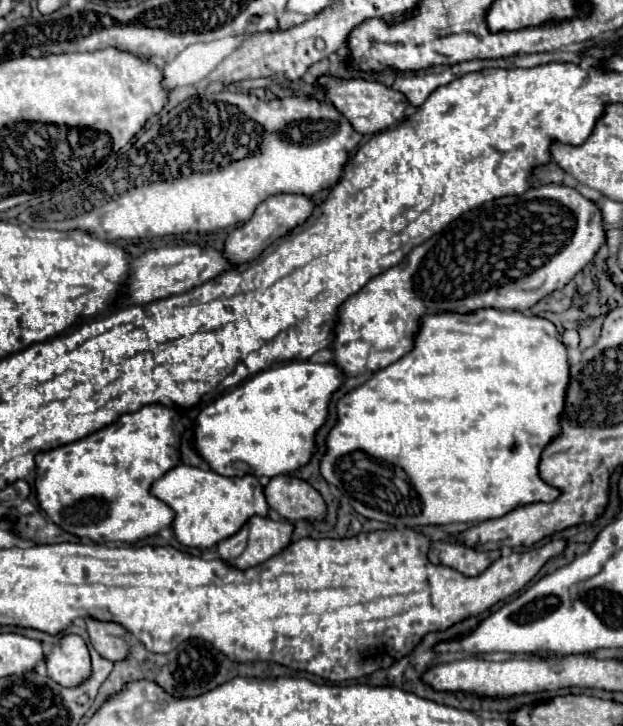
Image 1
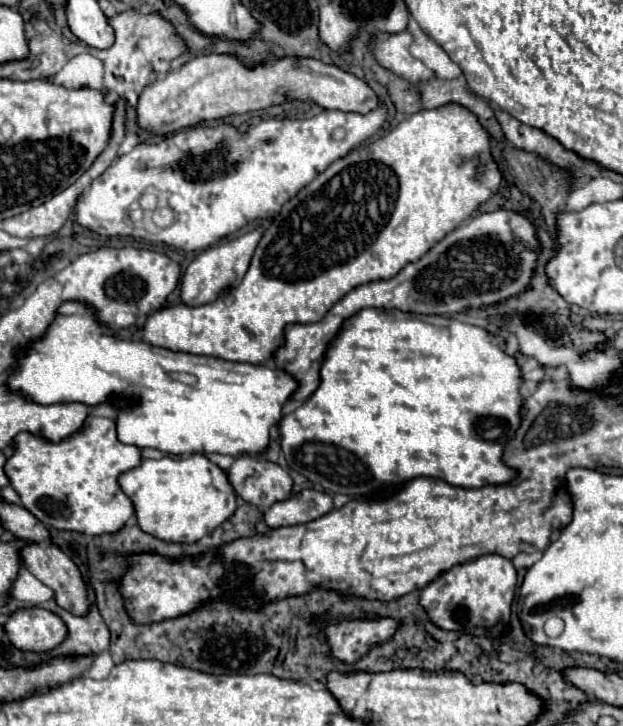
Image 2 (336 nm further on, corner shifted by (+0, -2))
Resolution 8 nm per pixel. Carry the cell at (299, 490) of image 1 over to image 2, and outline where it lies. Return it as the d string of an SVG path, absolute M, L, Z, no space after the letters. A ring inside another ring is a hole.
M254 455L236 457L232 467L226 471L226 475L228 475L228 481L232 483L234 493L238 497L242 497L244 501L248 501L256 507L262 507L262 509L268 509L274 501L288 499L290 493L292 493L290 475L280 465L276 465L272 461L266 461L266 459L260 459L260 457L254 457Z

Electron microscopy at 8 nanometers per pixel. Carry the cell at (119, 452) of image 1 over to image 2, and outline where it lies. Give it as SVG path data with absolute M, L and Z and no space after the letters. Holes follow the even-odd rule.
M88 415L82 429L60 443L52 443L34 433L18 433L4 471L22 505L44 525L102 535L118 531L134 515L134 505L120 489L116 477L138 467L140 461L138 447L118 441L114 419Z

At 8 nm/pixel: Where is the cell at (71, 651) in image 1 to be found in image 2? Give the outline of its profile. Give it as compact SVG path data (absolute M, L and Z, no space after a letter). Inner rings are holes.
M28 607L8 615L4 633L18 649L42 653L54 649L64 641L66 625L52 611L46 611L42 607Z

